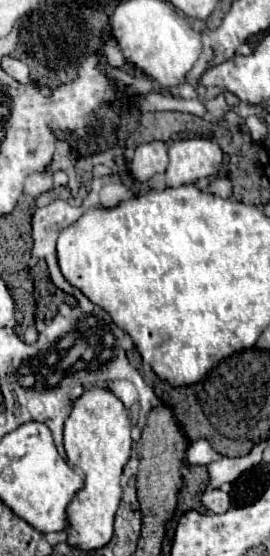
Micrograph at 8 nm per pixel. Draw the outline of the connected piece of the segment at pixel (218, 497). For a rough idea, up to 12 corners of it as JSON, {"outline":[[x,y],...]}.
{"outline":[[207,487],[201,501],[213,513],[231,507],[229,495]]}

